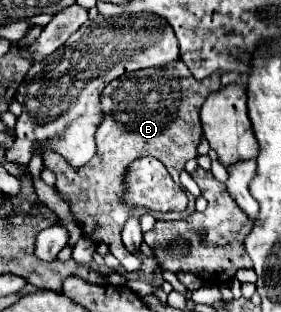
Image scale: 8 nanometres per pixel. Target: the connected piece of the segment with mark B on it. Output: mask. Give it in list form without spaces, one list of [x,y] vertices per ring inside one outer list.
[[[174,62],[168,70],[160,70],[160,78],[120,76],[112,80],[102,92],[100,108],[104,118],[96,128],[96,154],[88,164],[80,168],[68,166],[68,162],[64,162],[60,154],[42,146],[44,166],[56,174],[56,190],[70,204],[72,218],[80,224],[84,236],[94,244],[104,242],[128,272],[140,268],[140,258],[132,256],[122,244],[120,234],[124,222],[130,216],[136,215],[136,218],[140,218],[146,212],[156,220],[181,220],[195,212],[196,198],[186,192],[189,202],[183,213],[163,213],[144,208],[126,210],[120,204],[120,195],[124,193],[124,185],[121,183],[124,179],[124,170],[126,166],[130,166],[132,160],[140,156],[154,156],[160,162],[164,162],[170,176],[178,182],[184,164],[190,158],[196,158],[196,146],[202,140],[202,126],[198,112],[206,102],[206,98],[210,96],[210,92],[218,90],[220,90],[220,74],[212,74],[200,82],[192,78],[184,62]]]

